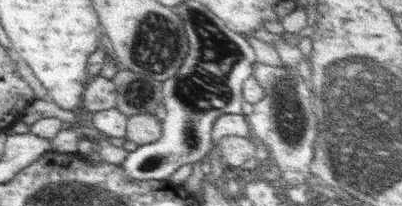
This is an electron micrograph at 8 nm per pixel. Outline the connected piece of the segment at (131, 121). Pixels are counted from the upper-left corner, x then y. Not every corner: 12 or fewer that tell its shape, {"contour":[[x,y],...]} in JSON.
{"contour":[[162,114],[128,117],[125,139],[138,147],[161,138]]}

